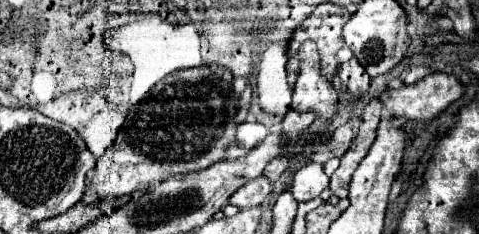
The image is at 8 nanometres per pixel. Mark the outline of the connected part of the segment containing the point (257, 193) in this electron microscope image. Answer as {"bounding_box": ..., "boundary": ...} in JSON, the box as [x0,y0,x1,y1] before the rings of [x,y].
{"bounding_box":[230,177,272,209],"boundary":[[[258,177],[246,185],[242,185],[232,197],[230,197],[230,203],[236,205],[236,207],[242,207],[242,209],[248,209],[248,207],[258,207],[264,203],[264,199],[272,193],[272,185],[266,177]]]}

